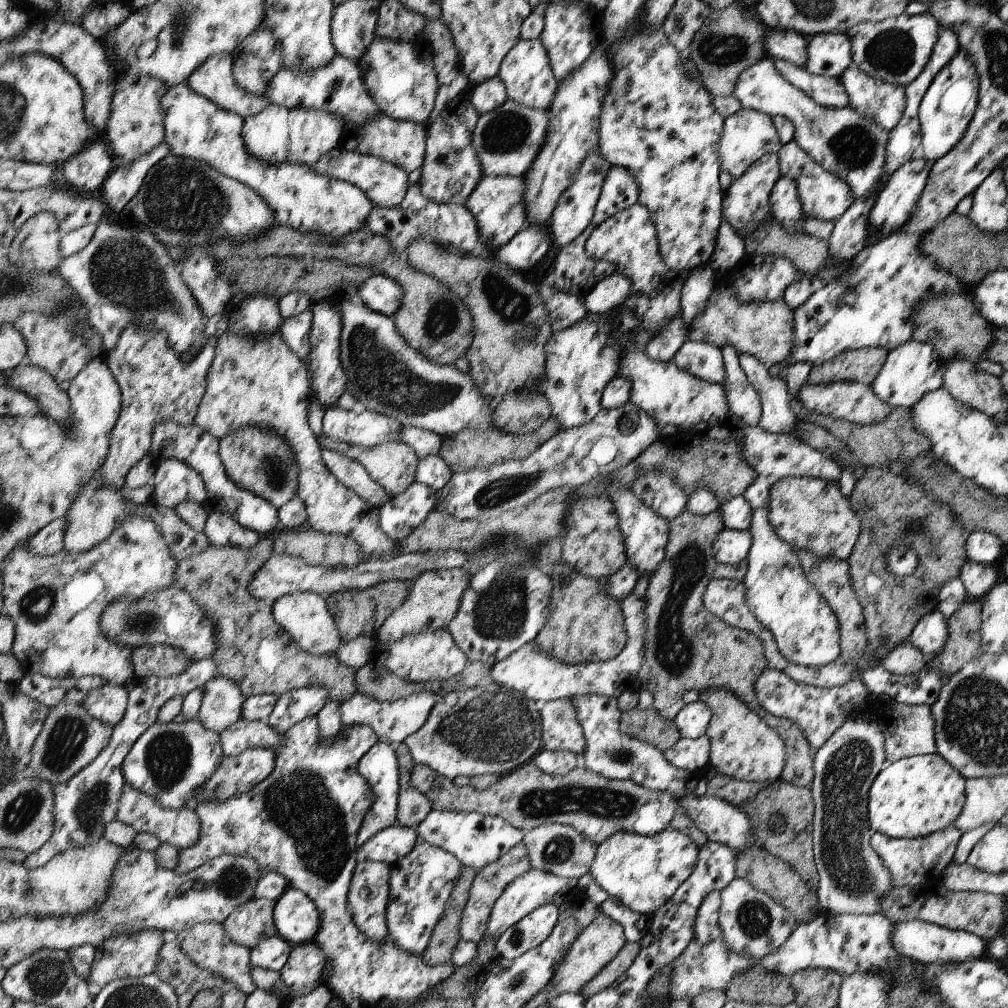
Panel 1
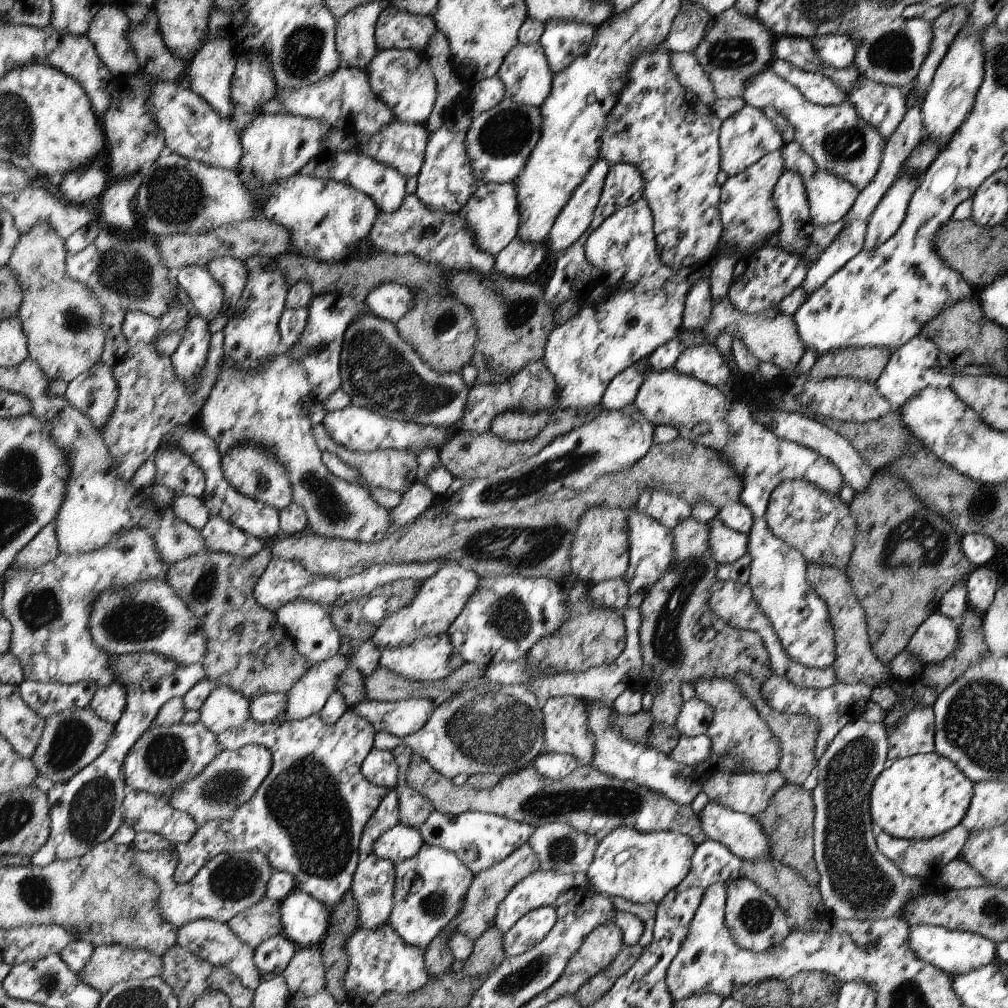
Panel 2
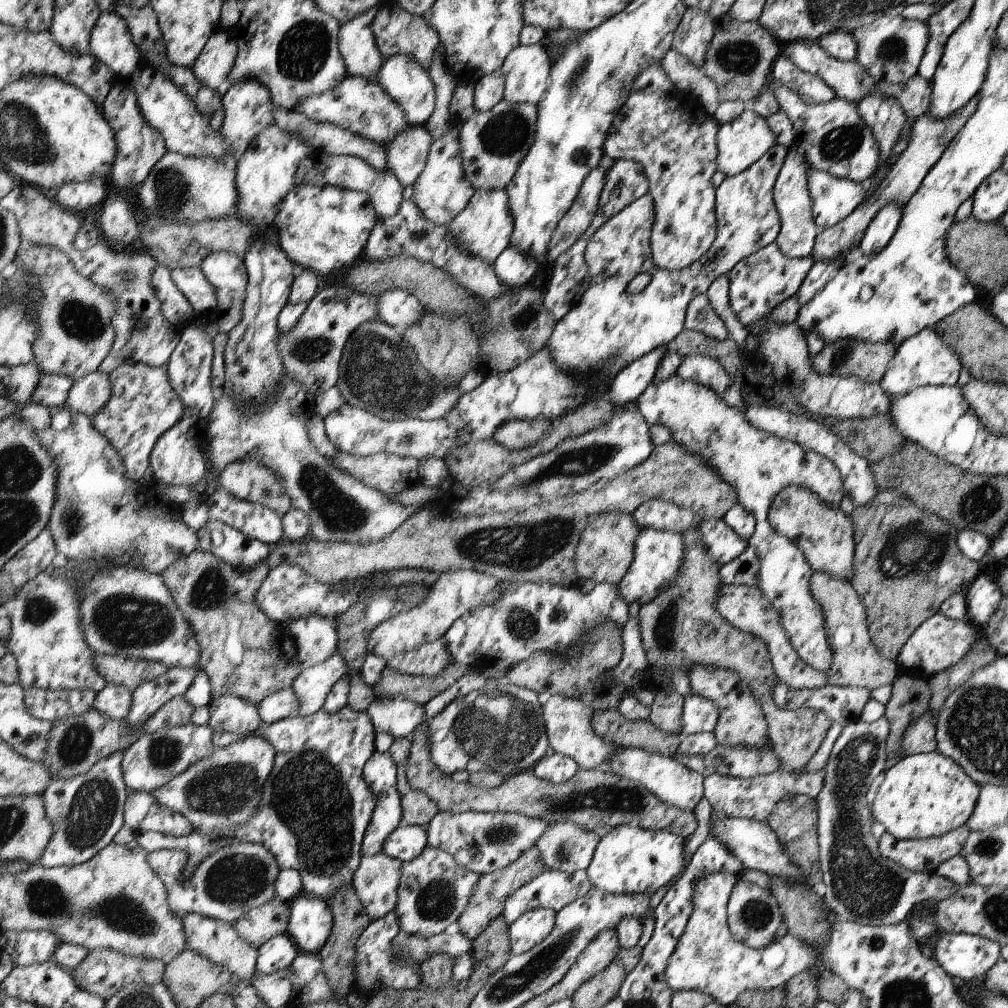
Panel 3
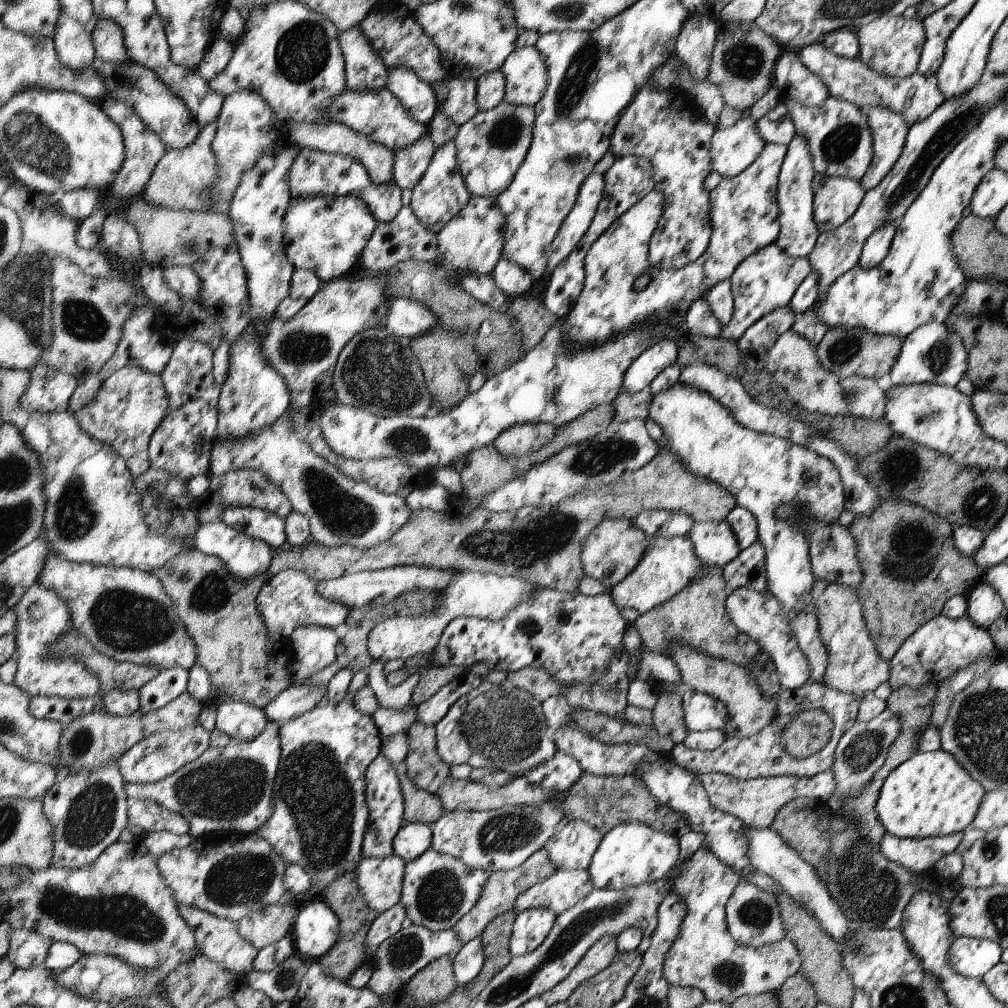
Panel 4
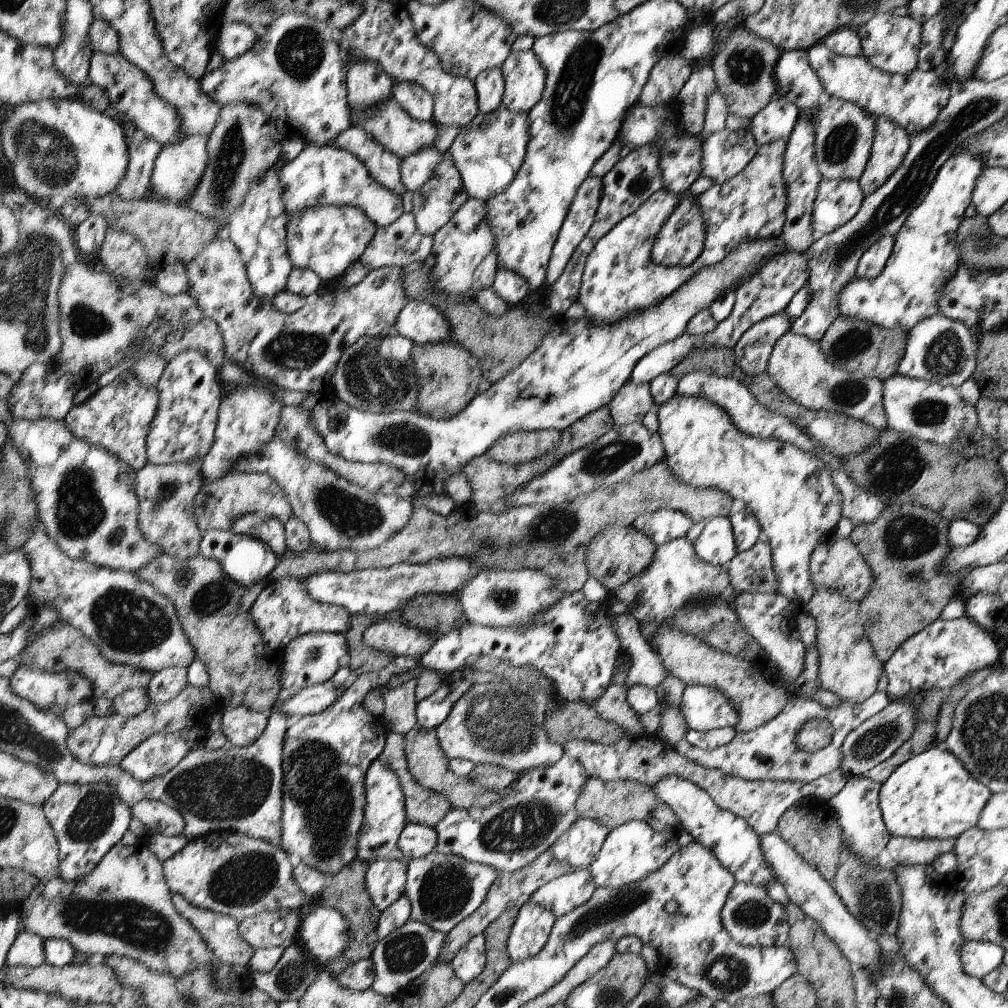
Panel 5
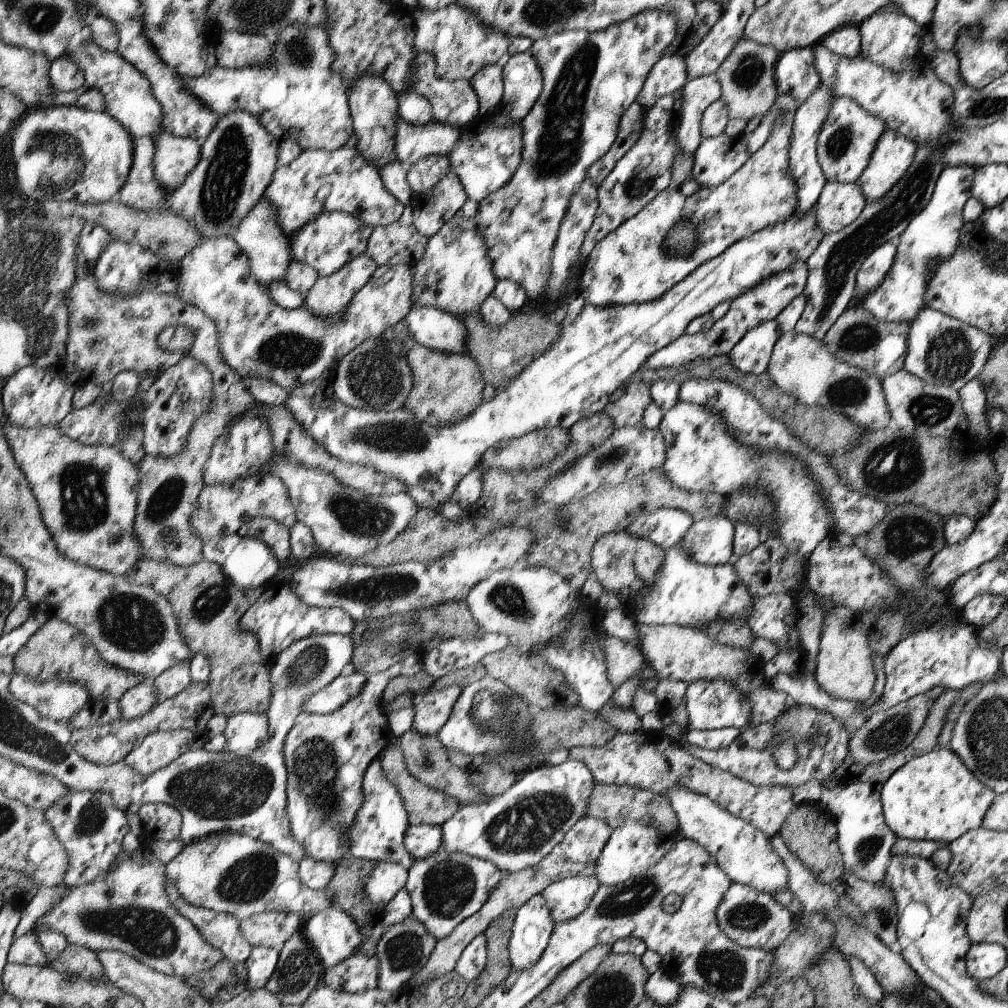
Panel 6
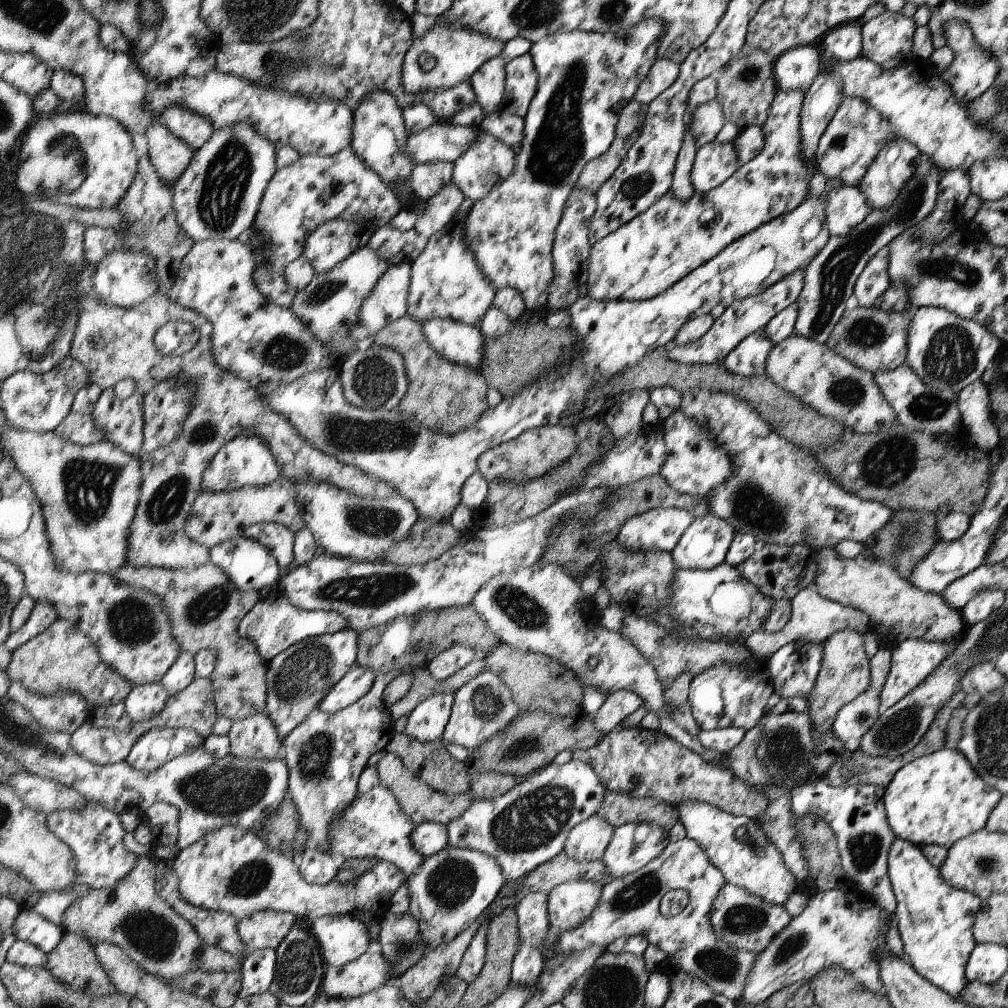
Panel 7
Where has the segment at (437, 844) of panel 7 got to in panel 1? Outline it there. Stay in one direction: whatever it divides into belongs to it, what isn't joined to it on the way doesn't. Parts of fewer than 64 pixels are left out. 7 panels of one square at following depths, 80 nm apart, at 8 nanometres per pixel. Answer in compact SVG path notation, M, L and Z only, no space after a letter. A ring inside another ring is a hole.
M394 824L382 833L375 834L364 844L359 849L359 859L382 861L393 865L410 854L419 842L419 833L415 828Z

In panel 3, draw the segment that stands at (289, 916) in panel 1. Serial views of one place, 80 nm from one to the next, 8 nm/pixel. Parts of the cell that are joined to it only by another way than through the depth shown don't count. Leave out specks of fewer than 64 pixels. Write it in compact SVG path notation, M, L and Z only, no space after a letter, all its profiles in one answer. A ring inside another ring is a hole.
M300 894L290 905L291 918L286 933L300 952L319 954L334 929L330 903L325 899Z

